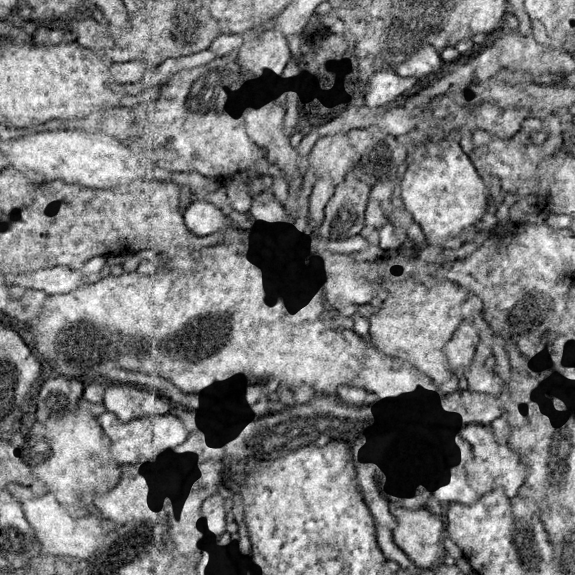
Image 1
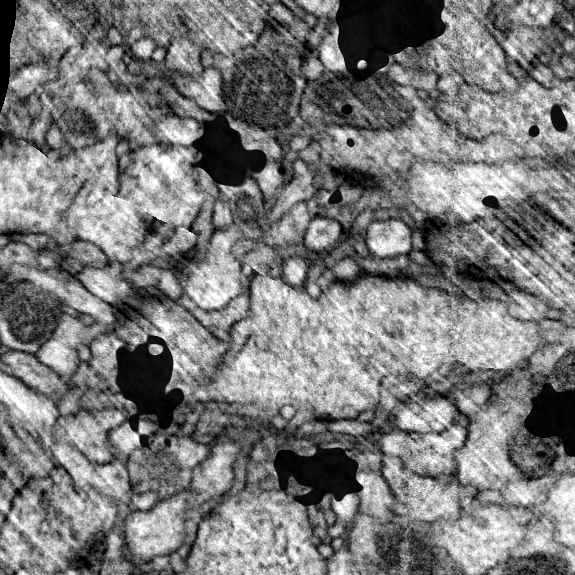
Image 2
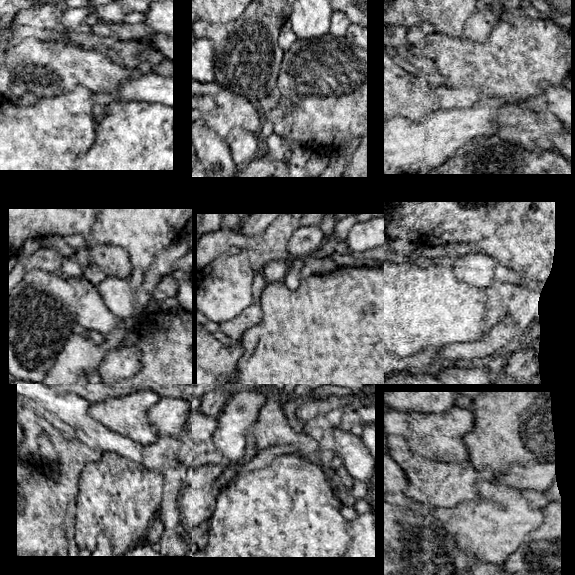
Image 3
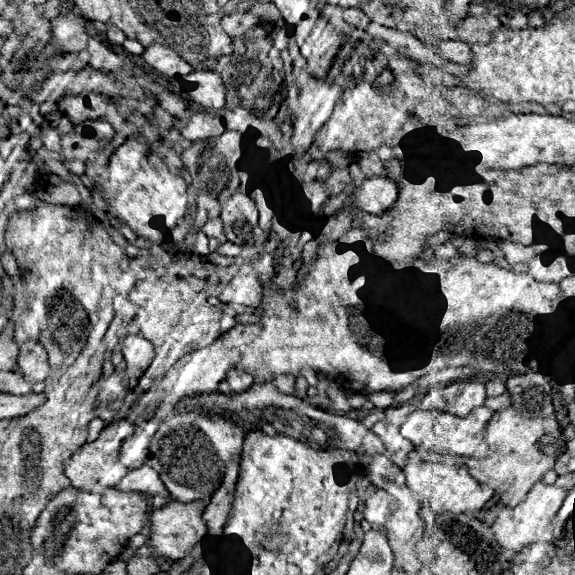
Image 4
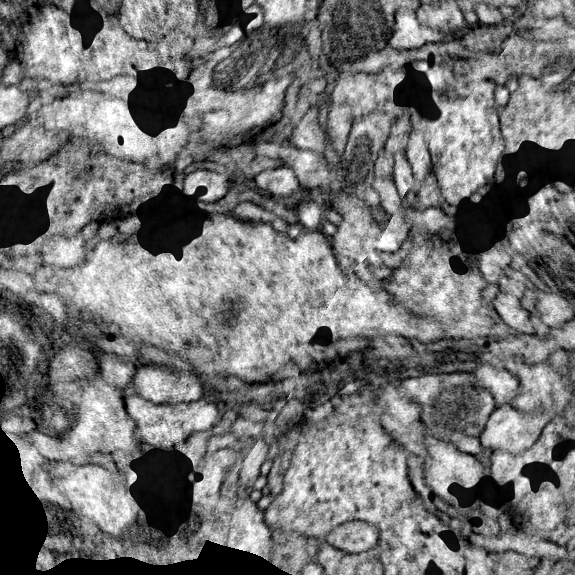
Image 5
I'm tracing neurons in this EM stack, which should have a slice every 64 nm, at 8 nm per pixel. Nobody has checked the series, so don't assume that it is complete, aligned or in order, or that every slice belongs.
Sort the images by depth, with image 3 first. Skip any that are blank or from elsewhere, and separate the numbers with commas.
3, 2, 5, 1, 4

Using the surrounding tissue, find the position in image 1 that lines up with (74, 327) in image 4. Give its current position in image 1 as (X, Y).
(524, 323)

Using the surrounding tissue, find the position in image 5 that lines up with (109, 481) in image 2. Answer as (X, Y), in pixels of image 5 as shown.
(507, 426)

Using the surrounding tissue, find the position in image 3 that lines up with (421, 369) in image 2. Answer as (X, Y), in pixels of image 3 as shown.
(403, 348)

